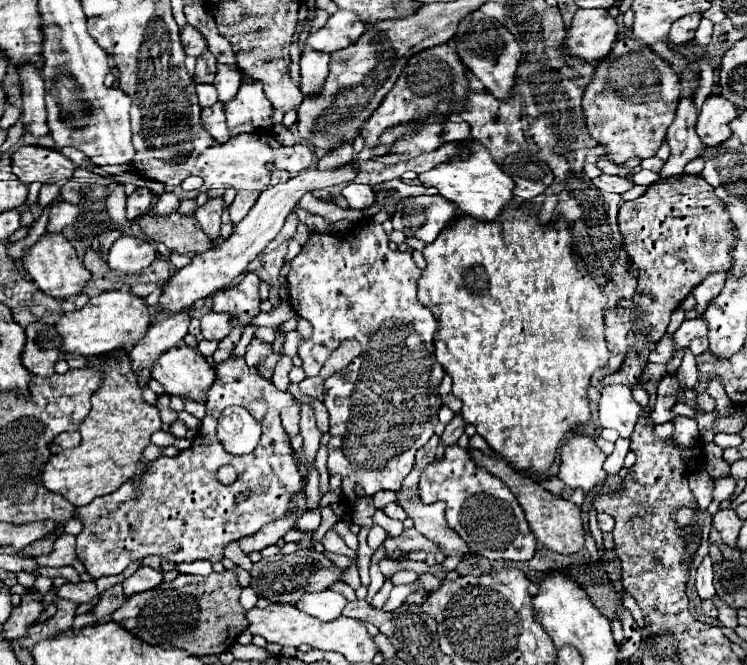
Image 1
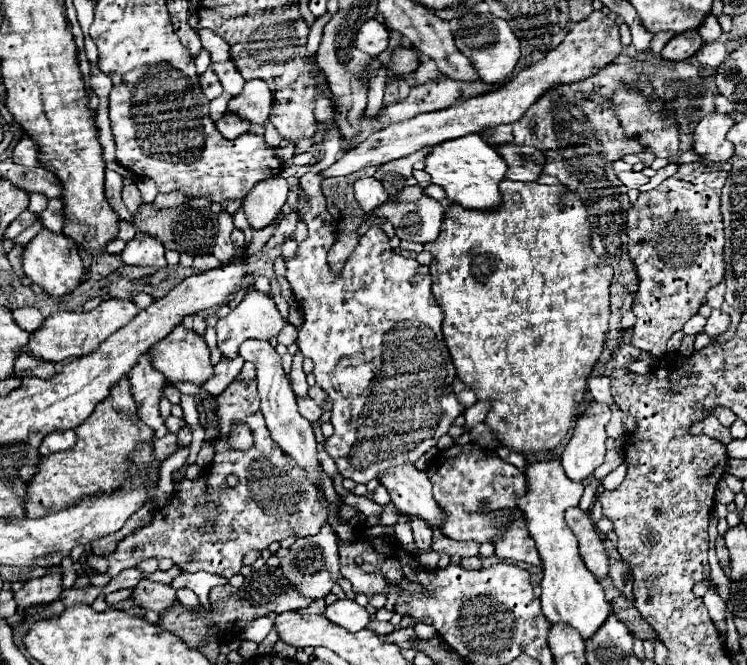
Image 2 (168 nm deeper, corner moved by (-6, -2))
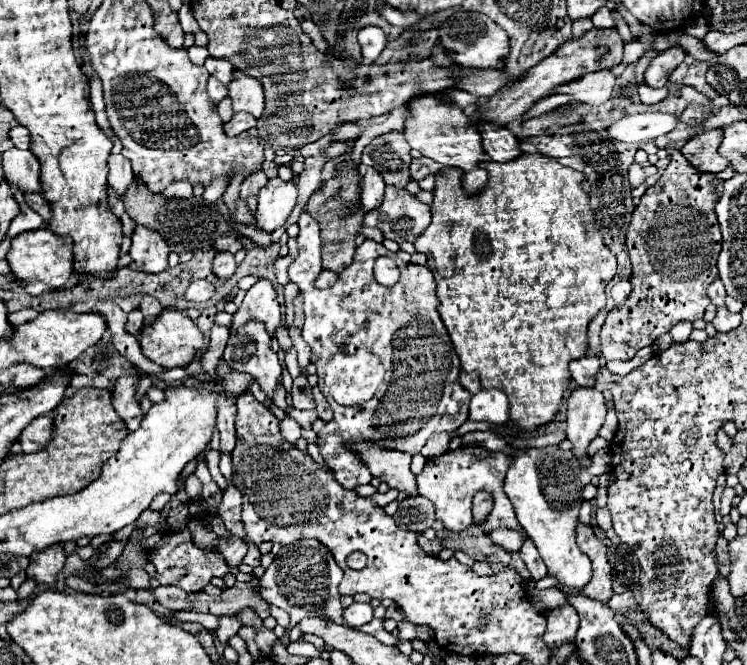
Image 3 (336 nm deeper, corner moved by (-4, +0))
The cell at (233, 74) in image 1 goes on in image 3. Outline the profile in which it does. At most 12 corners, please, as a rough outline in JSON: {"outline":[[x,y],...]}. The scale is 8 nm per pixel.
{"outline":[[209,56],[205,68],[223,84],[231,82],[229,60]]}

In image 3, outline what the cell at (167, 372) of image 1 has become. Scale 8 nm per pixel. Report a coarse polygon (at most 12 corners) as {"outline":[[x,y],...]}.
{"outline":[[163,308],[143,326],[143,354],[163,368],[183,368],[203,348],[185,312]]}

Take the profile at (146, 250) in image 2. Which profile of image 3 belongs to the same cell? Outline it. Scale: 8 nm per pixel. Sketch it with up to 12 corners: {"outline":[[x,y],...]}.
{"outline":[[137,226],[129,268],[167,270],[169,246],[159,232]]}

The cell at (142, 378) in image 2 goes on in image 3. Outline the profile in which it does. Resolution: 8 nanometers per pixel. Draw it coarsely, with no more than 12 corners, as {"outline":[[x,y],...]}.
{"outline":[[139,374],[121,376],[113,390],[113,406],[129,432],[143,416],[135,400]]}

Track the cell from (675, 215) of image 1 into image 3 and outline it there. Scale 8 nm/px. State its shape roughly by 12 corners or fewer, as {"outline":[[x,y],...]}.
{"outline":[[679,150],[627,228],[633,290],[601,330],[631,360],[703,318],[723,182]]}

